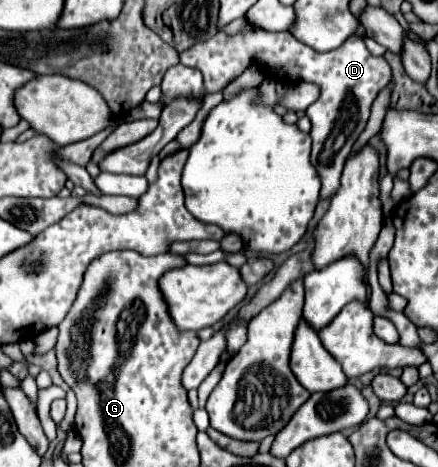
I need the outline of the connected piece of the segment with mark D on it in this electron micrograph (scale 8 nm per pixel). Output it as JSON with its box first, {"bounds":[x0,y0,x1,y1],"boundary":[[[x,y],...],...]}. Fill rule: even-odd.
{"bounds":[179,23,391,199],"boundary":[[[247,23],[243,33],[235,37],[225,37],[225,33],[219,31],[213,39],[195,43],[187,51],[179,53],[179,63],[199,69],[205,79],[205,91],[215,93],[223,89],[233,77],[241,75],[255,61],[255,57],[267,69],[271,69],[273,65],[283,67],[281,77],[289,81],[309,81],[321,87],[321,97],[311,107],[307,107],[307,115],[313,123],[311,163],[321,177],[321,199],[331,199],[339,189],[343,165],[351,155],[357,137],[363,133],[367,125],[371,103],[375,101],[379,91],[385,89],[391,81],[391,69],[385,57],[371,55],[369,49],[365,47],[365,41],[357,35],[351,35],[341,47],[333,51],[319,53],[297,41],[287,31],[265,33],[259,27]],[[289,67],[299,67],[299,69],[289,69]]]}

